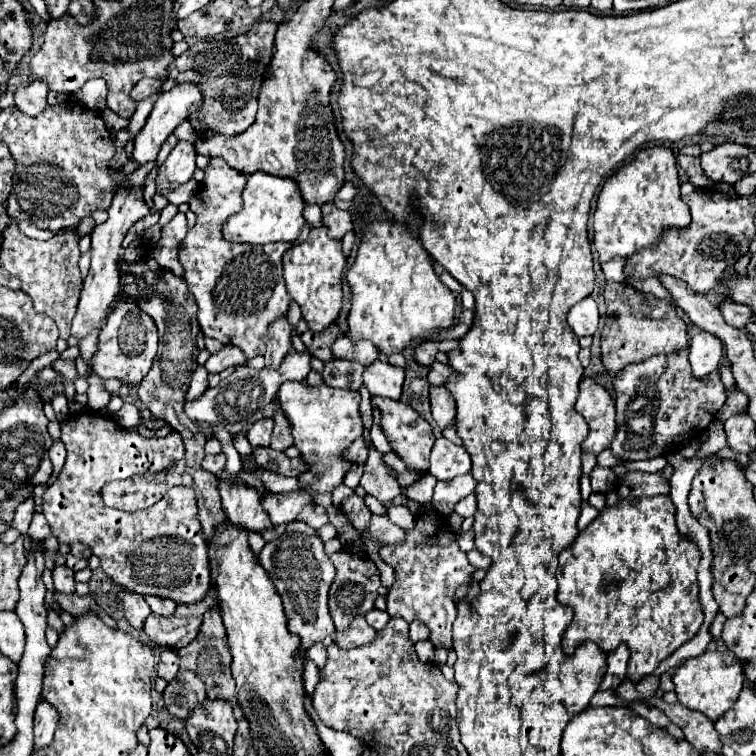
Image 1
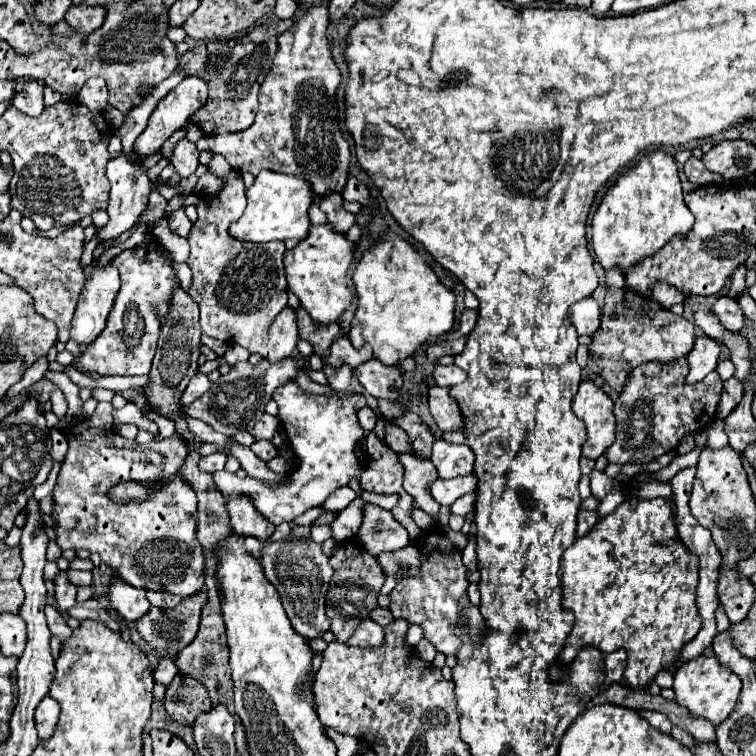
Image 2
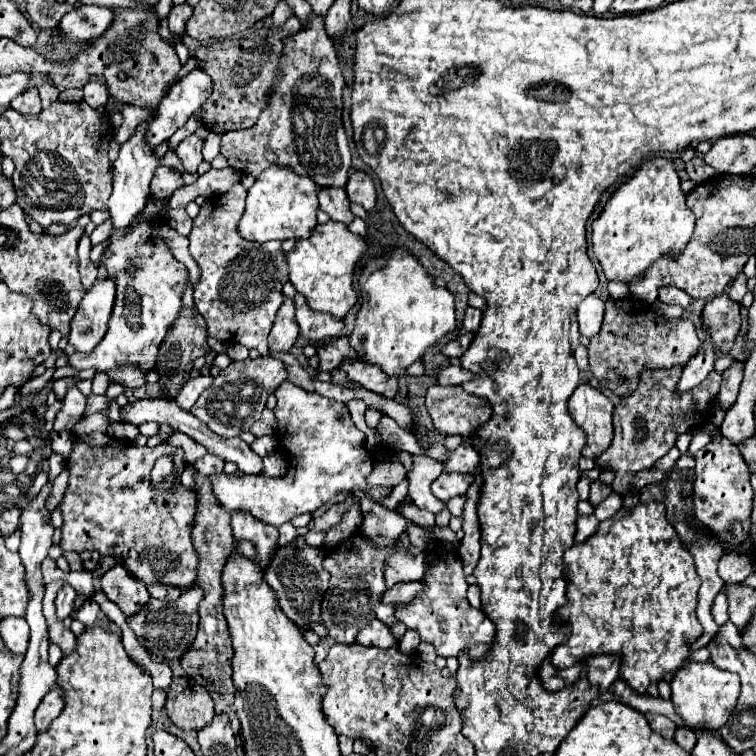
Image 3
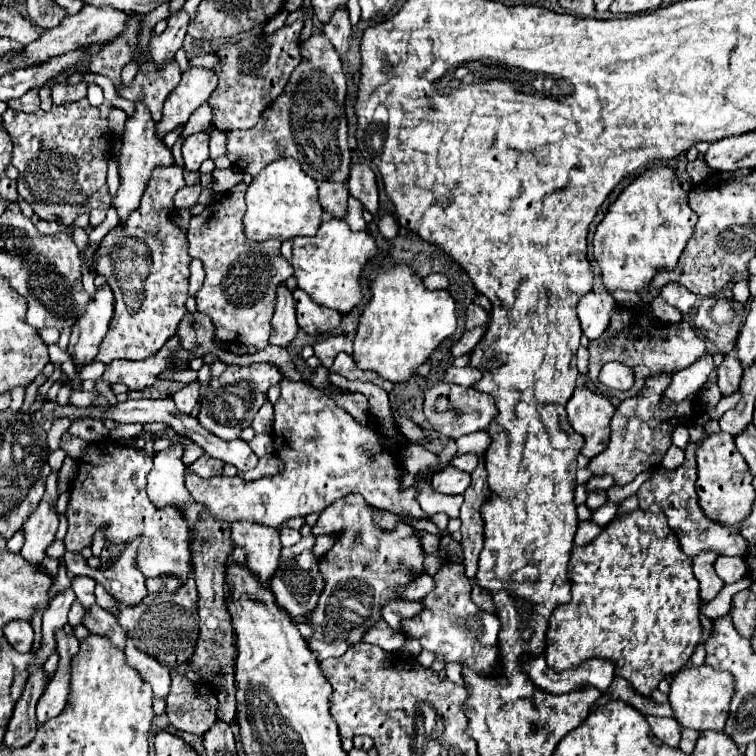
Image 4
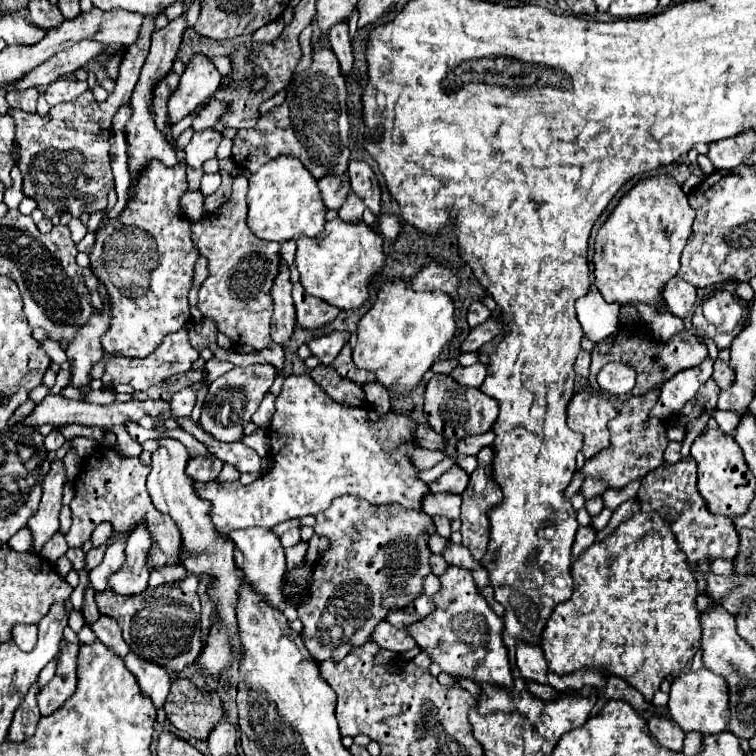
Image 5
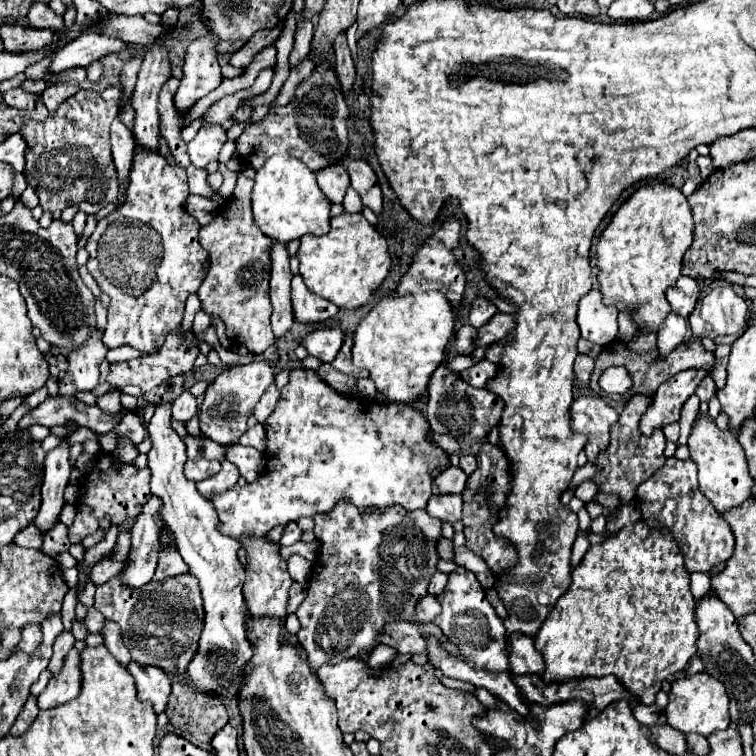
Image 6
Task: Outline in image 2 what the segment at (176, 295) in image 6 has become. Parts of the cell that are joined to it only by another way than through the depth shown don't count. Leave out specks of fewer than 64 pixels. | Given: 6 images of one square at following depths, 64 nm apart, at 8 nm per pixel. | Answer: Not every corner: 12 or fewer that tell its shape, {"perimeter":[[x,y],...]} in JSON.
{"perimeter":[[154,236],[118,254],[122,288],[80,364],[144,376],[180,284]]}

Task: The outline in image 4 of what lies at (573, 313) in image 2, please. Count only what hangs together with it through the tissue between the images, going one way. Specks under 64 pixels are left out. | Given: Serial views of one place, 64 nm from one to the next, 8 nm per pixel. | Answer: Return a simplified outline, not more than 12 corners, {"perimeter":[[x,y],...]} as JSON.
{"perimeter":[[588,292],[578,302],[582,334],[590,340],[608,328],[616,300]]}

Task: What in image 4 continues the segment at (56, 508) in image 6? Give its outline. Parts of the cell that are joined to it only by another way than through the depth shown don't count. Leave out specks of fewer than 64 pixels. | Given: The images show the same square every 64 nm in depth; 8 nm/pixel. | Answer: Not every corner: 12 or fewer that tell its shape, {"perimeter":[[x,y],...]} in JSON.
{"perimeter":[[58,474],[46,480],[38,508],[22,528],[20,554],[32,566],[44,560],[58,530]]}

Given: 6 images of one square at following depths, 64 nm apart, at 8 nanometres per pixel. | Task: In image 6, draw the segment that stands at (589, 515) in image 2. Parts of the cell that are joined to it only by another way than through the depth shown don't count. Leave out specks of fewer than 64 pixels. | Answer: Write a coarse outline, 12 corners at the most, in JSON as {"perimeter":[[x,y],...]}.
{"perimeter":[[578,532],[572,546],[572,568],[590,548],[588,532]]}

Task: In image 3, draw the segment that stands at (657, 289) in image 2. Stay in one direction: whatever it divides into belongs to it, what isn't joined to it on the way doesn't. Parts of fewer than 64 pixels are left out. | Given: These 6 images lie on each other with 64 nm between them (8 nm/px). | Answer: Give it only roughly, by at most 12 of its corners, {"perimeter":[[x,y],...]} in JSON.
{"perimeter":[[676,286],[658,290],[664,304],[680,304],[686,308],[692,298]]}

